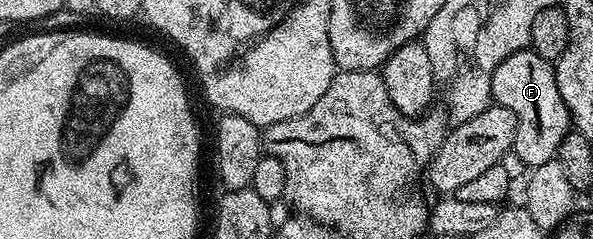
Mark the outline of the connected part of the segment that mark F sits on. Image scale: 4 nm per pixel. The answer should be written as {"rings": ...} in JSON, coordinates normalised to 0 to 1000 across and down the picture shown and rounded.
{"rings":[[[895,209],[860,226],[836,280],[830,314],[830,414],[841,448],[860,460],[867,477],[870,498],[867,653],[872,653],[880,682],[890,686],[889,699],[899,707],[914,695],[939,649],[948,577],[953,552],[960,548],[961,490],[954,427],[941,377],[933,255],[914,243],[906,218]]]}

